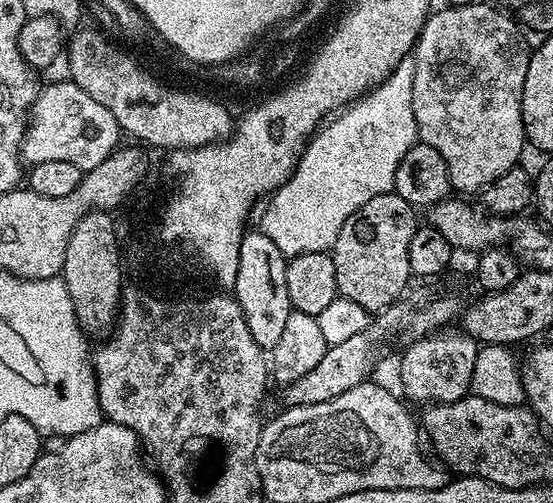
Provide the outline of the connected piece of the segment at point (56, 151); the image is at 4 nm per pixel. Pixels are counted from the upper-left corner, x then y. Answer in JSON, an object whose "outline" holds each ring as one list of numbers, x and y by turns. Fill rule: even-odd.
{"outline":[[63,78,57,84,48,84,36,93,30,109,30,119,24,130,24,141,20,144,20,155,25,165,50,162,74,162,82,171,94,170,121,143,122,133,114,114,94,102,86,90,82,90,71,79]]}

